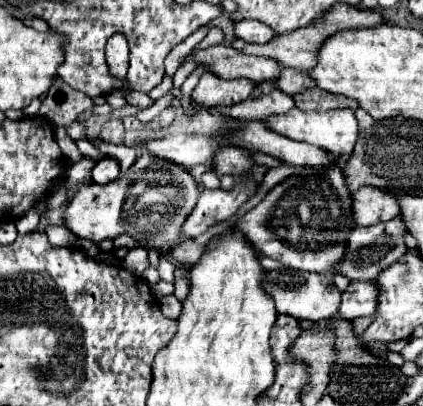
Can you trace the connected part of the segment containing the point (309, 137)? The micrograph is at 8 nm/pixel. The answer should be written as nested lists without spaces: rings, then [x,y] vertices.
[[[298,107],[290,109],[282,115],[272,115],[266,119],[266,127],[288,137],[294,141],[304,141],[310,145],[318,145],[328,149],[330,153],[338,157],[350,155],[354,149],[354,143],[358,139],[358,119],[352,109],[336,109],[336,111],[302,111]]]

